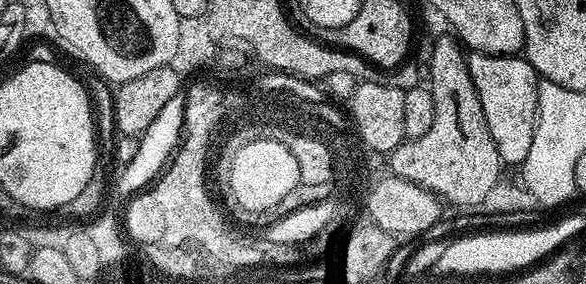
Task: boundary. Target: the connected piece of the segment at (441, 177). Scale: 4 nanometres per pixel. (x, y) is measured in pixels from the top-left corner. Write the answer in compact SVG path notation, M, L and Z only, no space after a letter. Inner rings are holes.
M450 34L443 35L432 42L428 65L428 80L433 93L433 129L425 133L425 137L409 139L390 152L390 174L405 181L412 182L439 197L444 204L452 203L459 209L475 209L485 201L488 192L492 191L501 178L501 160L497 153L497 145L493 145L493 137L489 133L489 125L485 121L485 113L481 109L481 97L477 97L477 89L473 85L473 77L469 77L467 55L458 38Z

